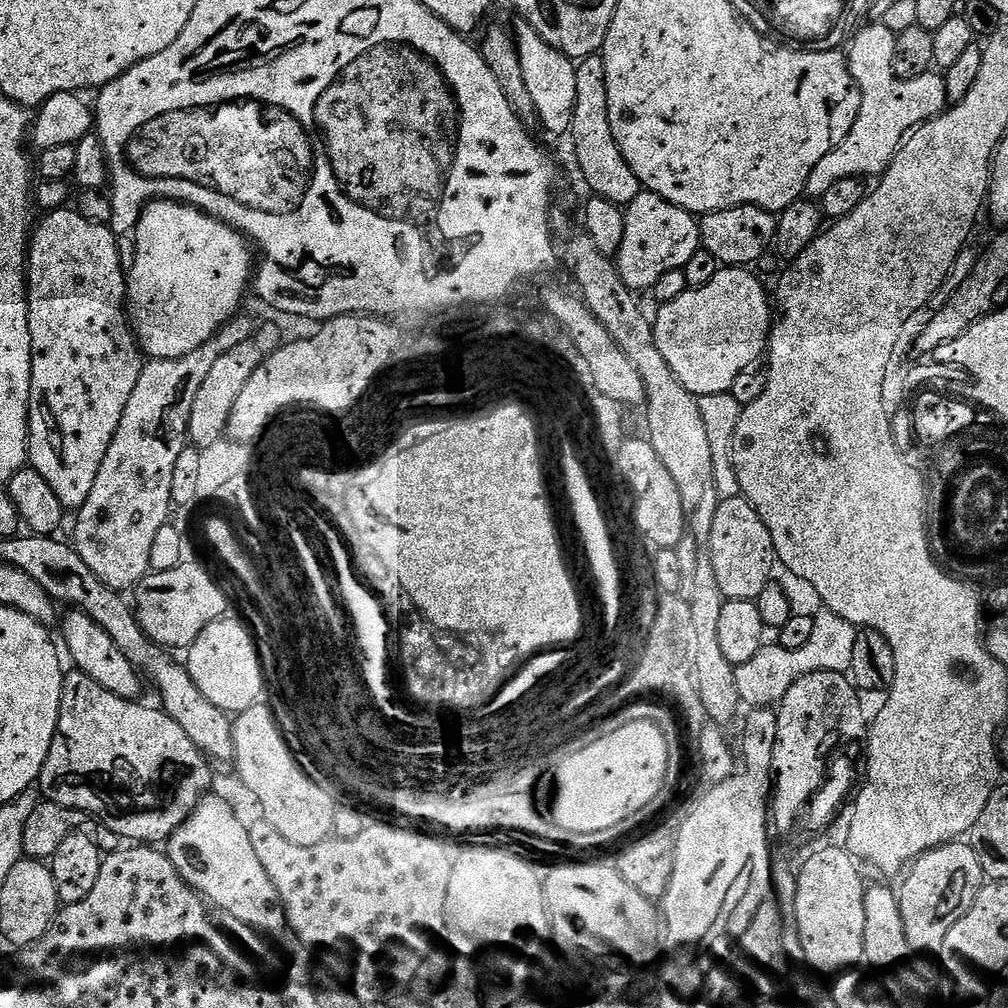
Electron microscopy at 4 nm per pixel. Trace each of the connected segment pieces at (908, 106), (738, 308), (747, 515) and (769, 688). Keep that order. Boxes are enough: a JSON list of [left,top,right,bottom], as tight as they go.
[[806,22,950,198],[654,267,774,398],[708,495,778,602],[735,610,857,709]]

